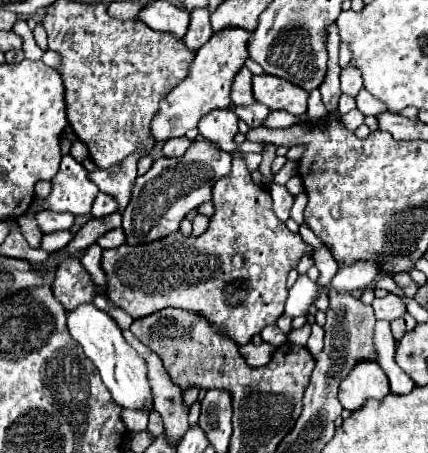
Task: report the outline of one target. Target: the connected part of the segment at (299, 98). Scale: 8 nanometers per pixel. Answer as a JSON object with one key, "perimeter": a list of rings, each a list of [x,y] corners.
{"perimeter":[[[271,74],[253,76],[253,96],[269,110],[287,110],[295,116],[307,110],[307,92],[287,80]]]}

